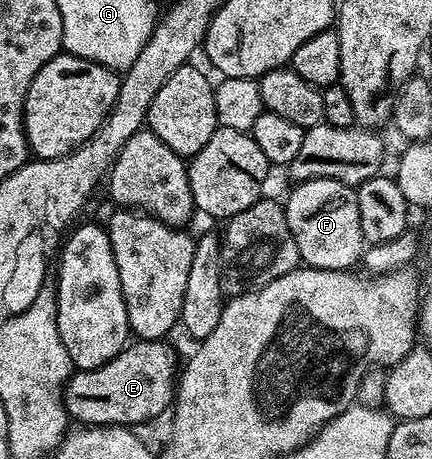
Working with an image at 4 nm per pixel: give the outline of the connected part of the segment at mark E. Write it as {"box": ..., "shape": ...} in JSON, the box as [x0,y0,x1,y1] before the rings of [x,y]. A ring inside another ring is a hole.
{"box":[62,339,177,427],"shape":[[[135,339],[117,354],[109,363],[96,369],[81,369],[72,372],[62,387],[63,405],[68,418],[83,427],[93,425],[121,425],[139,427],[142,421],[151,421],[172,408],[177,394],[177,365],[175,353],[167,346],[166,340],[144,341]]]}

